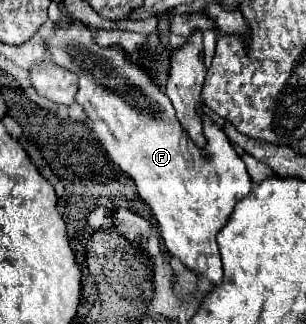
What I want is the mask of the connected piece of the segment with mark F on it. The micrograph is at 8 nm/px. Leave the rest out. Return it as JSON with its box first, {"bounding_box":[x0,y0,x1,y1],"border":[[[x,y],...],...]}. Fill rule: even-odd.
{"bounding_box":[45,18,251,284],"border":[[[71,18],[67,22],[63,20],[53,24],[51,34],[45,38],[45,48],[57,66],[79,74],[75,100],[87,114],[91,130],[101,146],[117,144],[105,146],[105,152],[109,154],[109,160],[117,162],[117,166],[121,166],[121,170],[137,182],[137,194],[151,208],[169,254],[177,256],[195,274],[207,276],[213,284],[219,284],[223,270],[215,236],[227,224],[235,204],[251,192],[251,178],[245,164],[233,150],[225,132],[207,114],[199,114],[207,138],[207,144],[199,148],[179,124],[171,100],[161,88],[157,88],[151,72],[137,66],[137,62],[133,62],[121,46],[97,46],[95,36],[97,30]],[[79,52],[95,52],[101,60],[105,60],[111,74],[117,74],[117,82],[101,82],[89,76],[75,62]],[[121,82],[127,86],[121,86]],[[181,138],[185,148],[181,146]]]}

